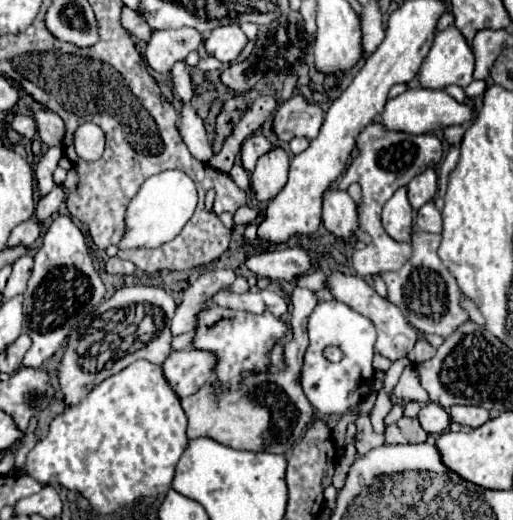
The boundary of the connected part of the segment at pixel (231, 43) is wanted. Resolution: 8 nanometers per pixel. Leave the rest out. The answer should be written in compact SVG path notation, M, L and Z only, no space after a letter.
M229 24L229 26L219 26L209 34L209 38L205 40L205 50L207 54L213 54L219 62L233 62L237 60L245 44L247 36L239 28L239 24Z

